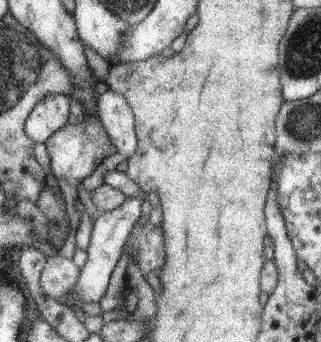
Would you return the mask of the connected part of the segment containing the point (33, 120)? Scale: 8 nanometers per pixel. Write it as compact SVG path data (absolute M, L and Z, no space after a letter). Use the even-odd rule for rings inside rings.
M56 94L40 100L25 121L25 132L34 143L46 142L69 122L71 96Z

